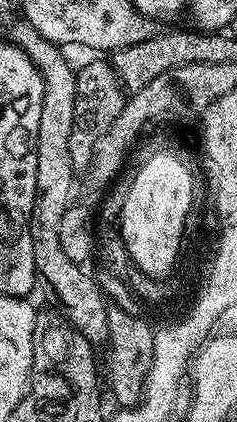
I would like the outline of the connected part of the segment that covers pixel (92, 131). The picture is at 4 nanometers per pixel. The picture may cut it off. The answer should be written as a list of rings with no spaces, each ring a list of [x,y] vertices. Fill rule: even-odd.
[[[96,57],[93,63],[88,63],[84,68],[76,71],[76,92],[74,93],[74,126],[70,128],[70,161],[77,173],[84,173],[91,168],[92,158],[96,155],[96,146],[100,138],[118,121],[118,113],[122,113],[126,92],[120,86],[120,79],[112,68],[111,62],[104,57]]]

